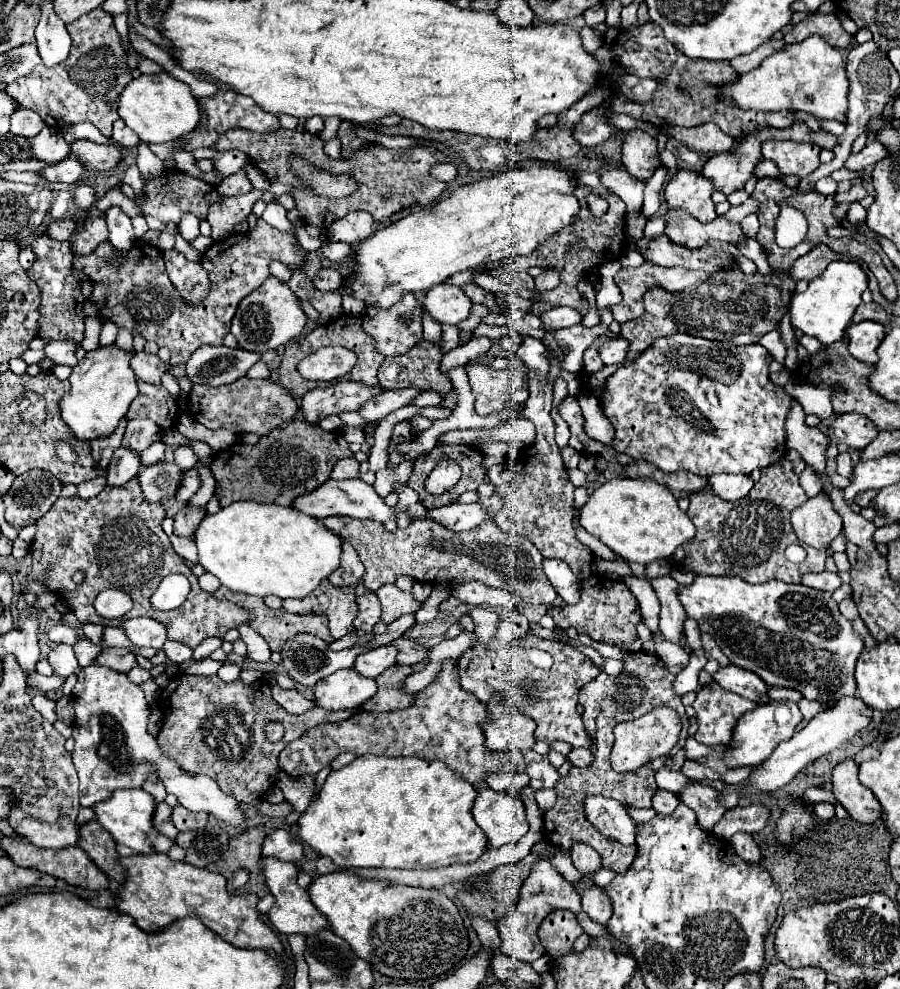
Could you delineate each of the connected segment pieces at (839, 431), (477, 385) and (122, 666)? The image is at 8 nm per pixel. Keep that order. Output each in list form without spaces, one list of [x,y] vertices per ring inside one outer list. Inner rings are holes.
[[[841,413],[835,417],[835,421],[829,427],[831,443],[835,445],[845,443],[847,447],[853,447],[859,451],[865,449],[877,437],[877,433],[879,431],[873,425],[873,421],[859,413]]]
[[[513,359],[509,367],[493,371],[485,363],[473,361],[465,367],[465,371],[475,397],[475,411],[479,415],[489,415],[505,409],[511,391],[523,385],[527,367],[519,359]]]
[[[105,649],[95,659],[95,663],[105,665],[109,669],[115,669],[119,673],[125,673],[125,671],[129,671],[129,669],[133,669],[137,665],[135,655],[131,651],[127,651],[127,649]]]

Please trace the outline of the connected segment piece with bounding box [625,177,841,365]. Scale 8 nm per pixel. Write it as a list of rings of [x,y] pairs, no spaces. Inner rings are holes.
[[[763,177],[759,179],[755,191],[751,193],[751,199],[759,203],[759,233],[757,241],[767,249],[769,265],[775,269],[773,277],[763,277],[761,273],[757,275],[745,275],[743,271],[737,271],[737,267],[731,267],[727,271],[713,273],[711,279],[697,289],[697,295],[691,291],[683,293],[665,293],[663,289],[651,289],[645,295],[645,313],[635,319],[625,323],[629,331],[629,355],[627,355],[627,365],[643,353],[659,335],[667,337],[671,333],[687,333],[693,337],[703,337],[703,339],[715,339],[715,341],[731,341],[735,345],[747,345],[747,343],[759,343],[759,339],[777,327],[781,317],[785,315],[785,307],[795,291],[795,281],[789,281],[789,269],[793,261],[807,251],[811,251],[819,243],[827,243],[831,237],[827,235],[827,229],[839,227],[841,221],[835,219],[833,209],[837,207],[835,195],[823,195],[817,191],[811,191],[807,195],[791,191],[787,195],[787,185],[779,179],[769,179]],[[781,201],[789,203],[797,211],[801,211],[809,223],[809,231],[805,241],[801,241],[793,249],[779,249],[775,243],[775,219],[781,213]]]

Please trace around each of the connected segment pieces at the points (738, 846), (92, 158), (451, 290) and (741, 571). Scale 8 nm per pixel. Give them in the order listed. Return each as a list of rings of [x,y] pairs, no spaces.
[[[735,833],[731,837],[731,845],[735,847],[737,855],[749,863],[759,863],[761,861],[761,849],[759,845],[755,843],[753,835],[749,833]]]
[[[73,141],[73,153],[95,171],[113,171],[123,161],[121,151],[113,143],[97,145],[91,141]]]
[[[439,283],[431,287],[423,299],[421,299],[423,309],[439,323],[449,323],[457,325],[463,319],[467,319],[471,311],[471,301],[465,297],[465,293],[459,287]]]
[[[783,459],[769,469],[761,471],[761,479],[743,501],[723,501],[715,493],[701,491],[689,495],[691,505],[687,515],[697,527],[695,539],[683,545],[683,565],[695,575],[735,575],[749,583],[765,583],[779,579],[785,583],[801,583],[805,573],[825,571],[825,551],[803,545],[807,559],[799,565],[785,559],[785,549],[791,543],[799,543],[789,515],[797,505],[803,505],[809,497],[799,485],[799,477],[793,473],[791,461]]]

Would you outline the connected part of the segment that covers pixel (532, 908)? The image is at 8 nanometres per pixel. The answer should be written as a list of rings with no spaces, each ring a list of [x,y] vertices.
[[[541,859],[521,885],[517,907],[499,923],[499,933],[501,933],[501,943],[503,943],[501,951],[509,957],[515,957],[517,961],[533,963],[535,959],[539,959],[545,953],[545,949],[537,937],[537,929],[551,911],[558,909],[573,911],[573,913],[583,911],[581,897],[577,895],[573,885],[561,877],[561,873],[551,865],[551,861]]]

